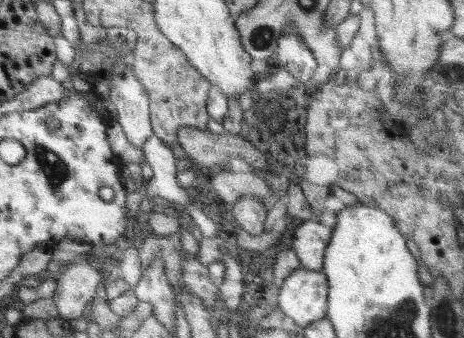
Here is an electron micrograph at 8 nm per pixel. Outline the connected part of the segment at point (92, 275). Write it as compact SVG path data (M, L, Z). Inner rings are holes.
M88 261L65 265L58 274L52 297L59 318L72 321L87 314L89 303L97 295L96 289L102 280L103 275Z

